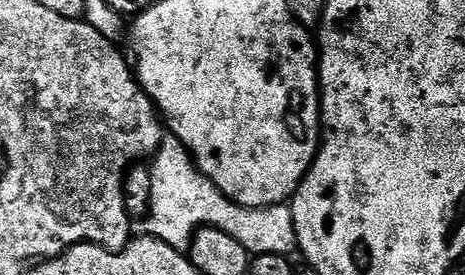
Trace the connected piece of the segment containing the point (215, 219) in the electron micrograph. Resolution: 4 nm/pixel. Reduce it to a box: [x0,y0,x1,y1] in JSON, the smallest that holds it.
[142,136,299,256]

